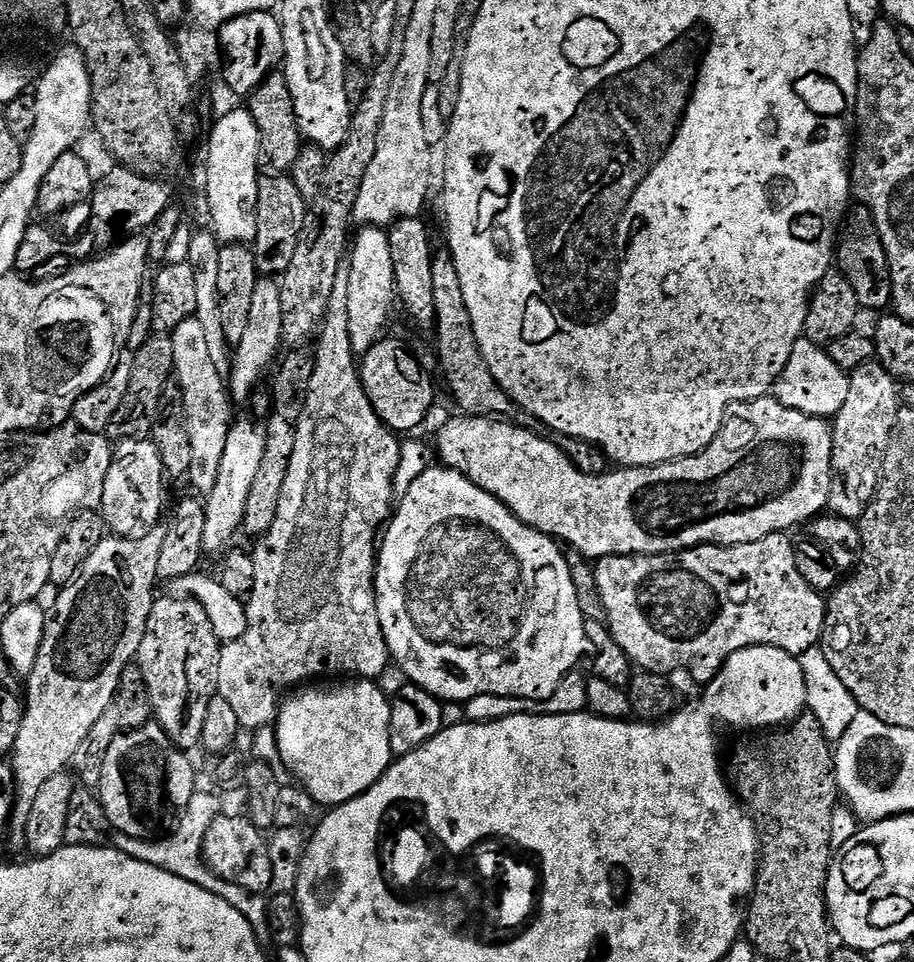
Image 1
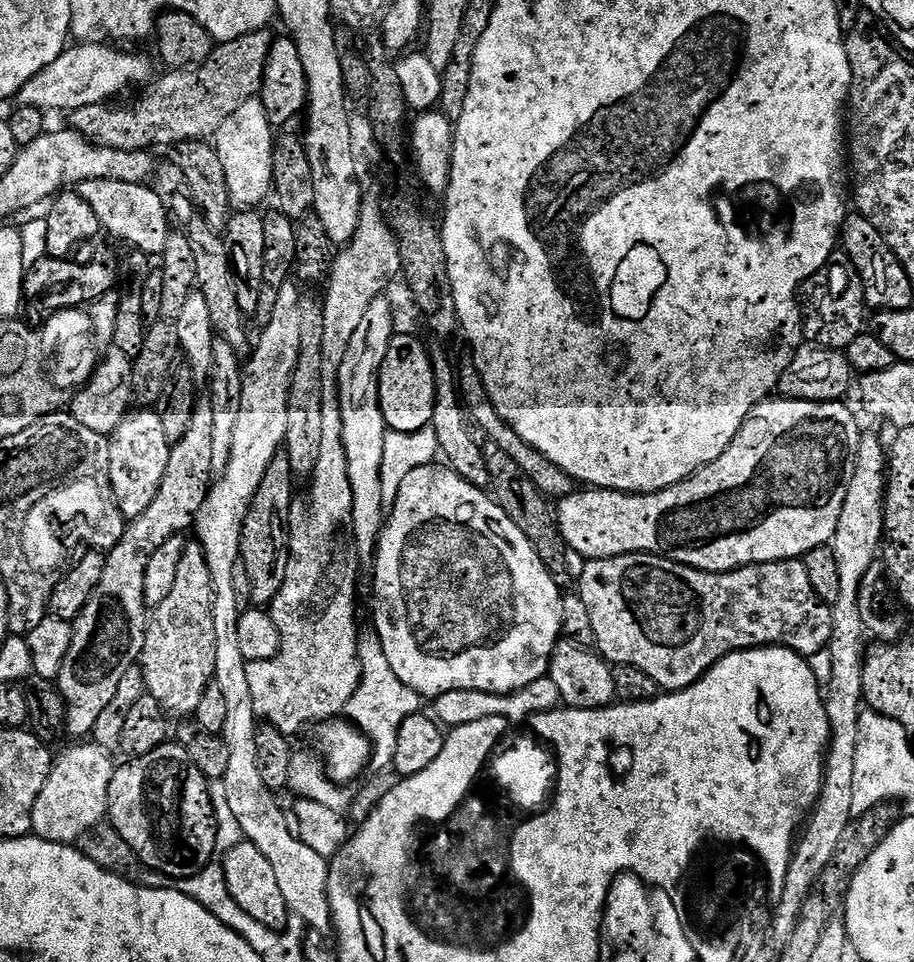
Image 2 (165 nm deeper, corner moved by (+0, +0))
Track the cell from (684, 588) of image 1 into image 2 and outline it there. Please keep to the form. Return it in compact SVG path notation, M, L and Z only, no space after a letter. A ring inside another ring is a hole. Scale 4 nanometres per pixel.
M631 552L625 556L608 556L604 560L589 559L585 564L588 565L580 572L580 596L584 599L585 606L592 611L592 624L596 627L597 638L617 656L615 659L619 663L638 666L638 670L650 674L650 678L654 678L657 689L663 690L665 693L681 692L683 688L697 684L719 660L732 652L761 646L787 646L804 654L820 651L823 653L832 640L833 609L816 592L805 561L800 558L775 560L769 564L751 564L745 568L734 568L730 572L703 572L701 568L679 564L676 560L651 552Z

